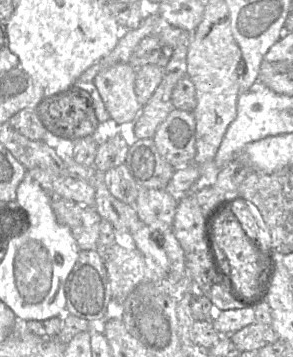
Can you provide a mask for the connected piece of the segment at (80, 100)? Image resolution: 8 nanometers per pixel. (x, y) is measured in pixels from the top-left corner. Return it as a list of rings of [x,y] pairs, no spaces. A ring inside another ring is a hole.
[[[71,86],[41,100],[36,113],[49,133],[66,140],[79,140],[94,134],[99,121],[87,87]]]

